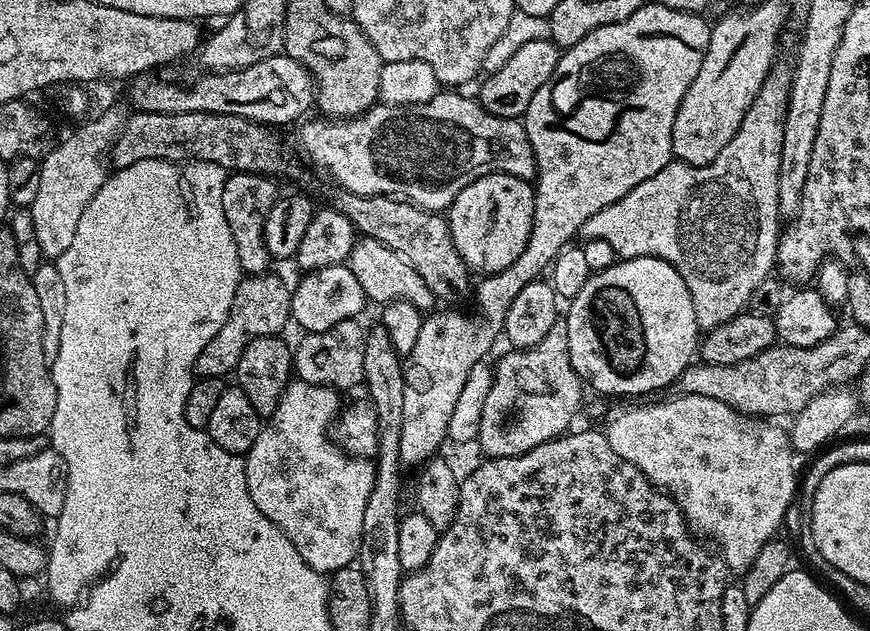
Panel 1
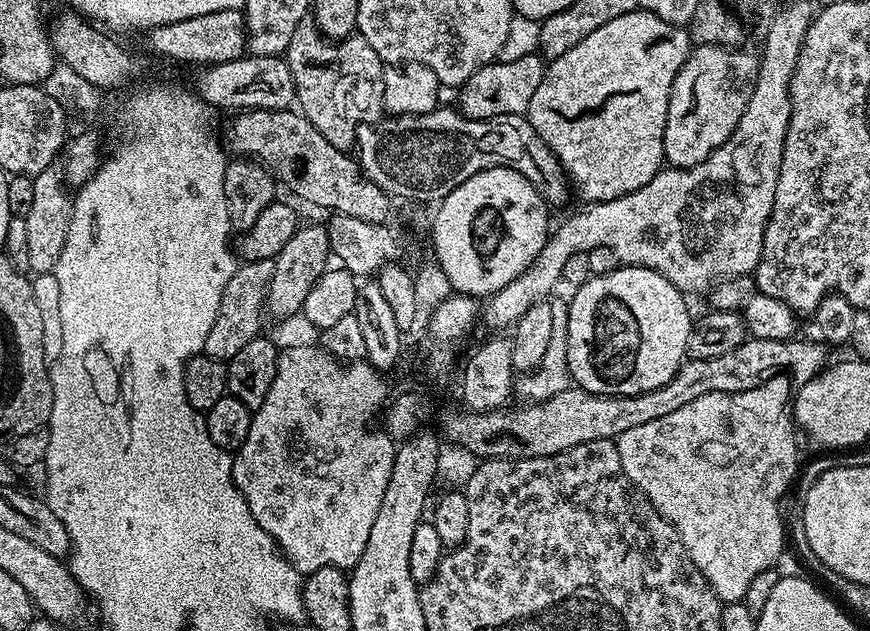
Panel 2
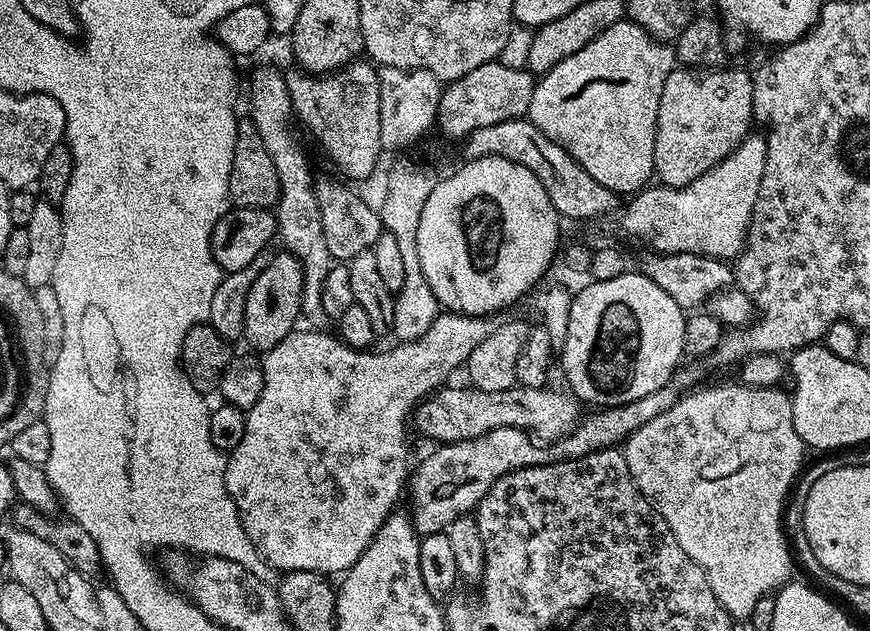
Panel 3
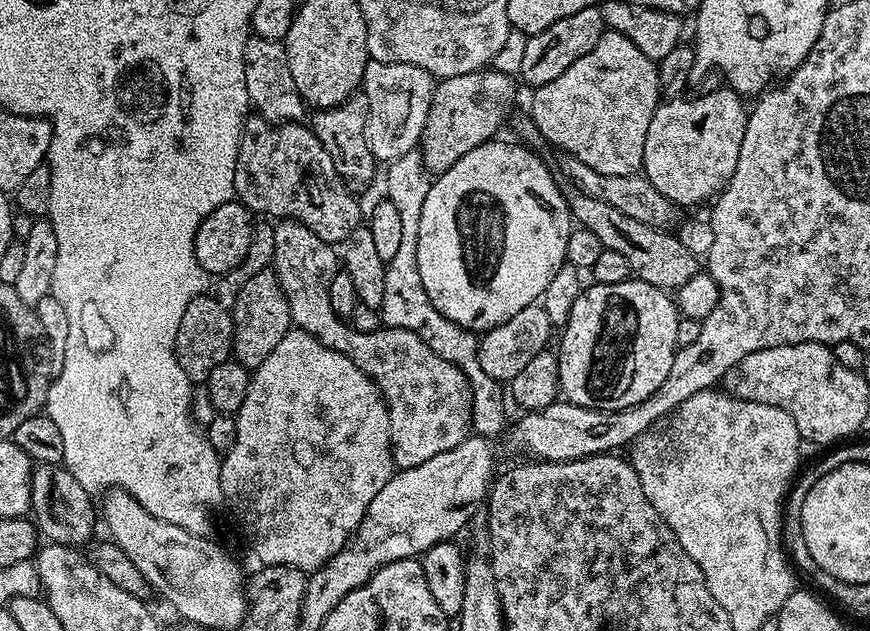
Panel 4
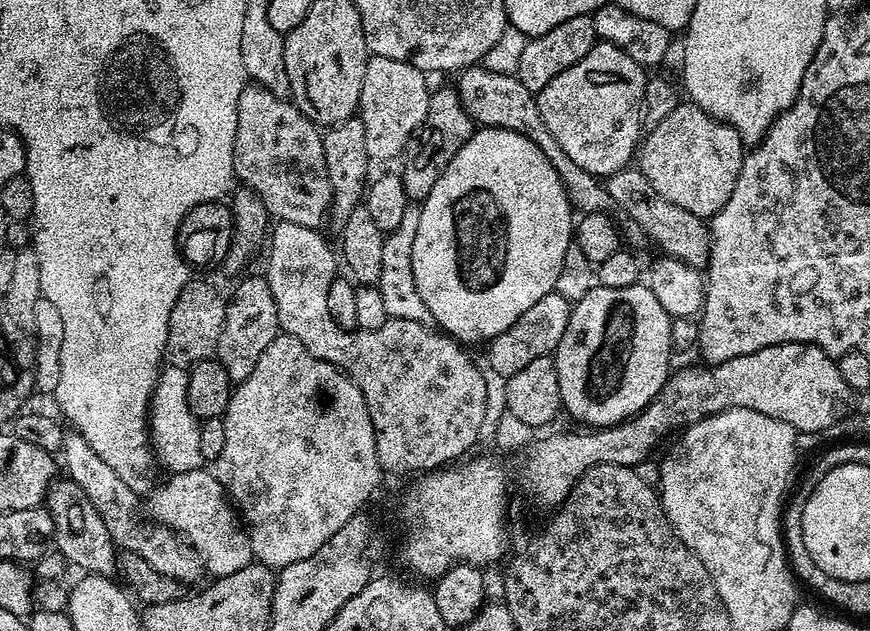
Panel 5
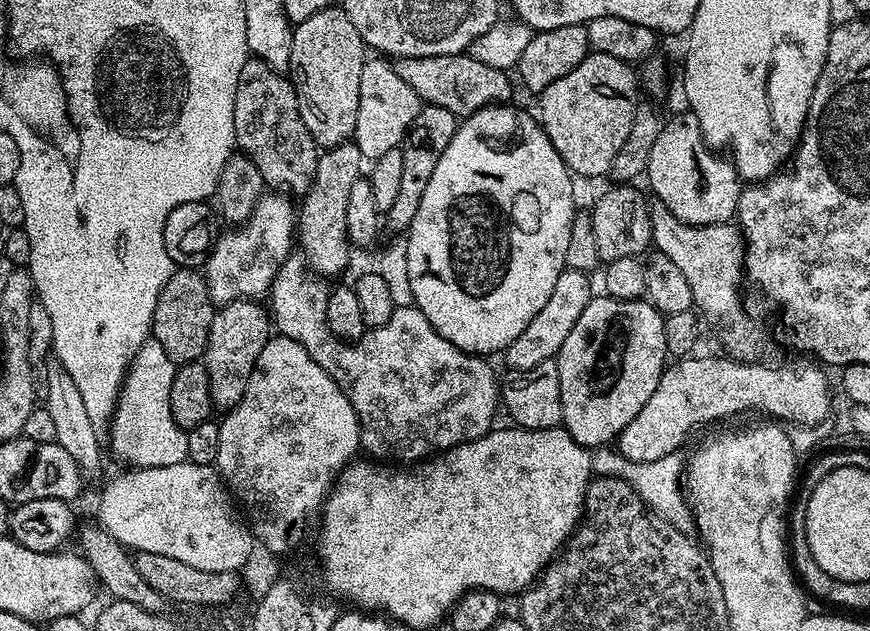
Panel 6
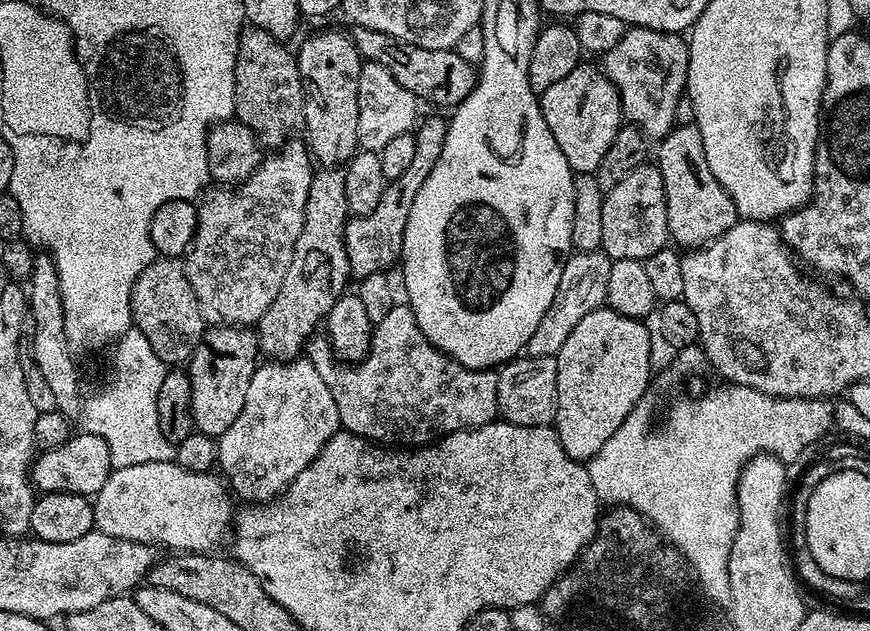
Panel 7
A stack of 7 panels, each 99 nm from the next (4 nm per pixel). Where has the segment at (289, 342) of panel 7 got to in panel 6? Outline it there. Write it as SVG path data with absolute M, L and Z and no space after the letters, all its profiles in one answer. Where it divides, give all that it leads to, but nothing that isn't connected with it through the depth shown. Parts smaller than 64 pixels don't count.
M355 142L340 144L317 155L316 173L303 195L304 205L300 204L298 208L298 248L308 261L309 269L321 277L336 276L348 264L350 245L346 230L346 202L350 202L354 182L362 179L360 167L365 167L365 164Z

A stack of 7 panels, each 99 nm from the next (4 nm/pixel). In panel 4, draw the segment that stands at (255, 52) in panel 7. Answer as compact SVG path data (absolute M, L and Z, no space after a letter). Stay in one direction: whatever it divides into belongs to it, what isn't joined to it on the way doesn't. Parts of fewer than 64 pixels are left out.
M259 114L245 119L234 170L234 190L235 199L246 205L249 212L306 226L322 242L333 246L343 245L348 235L362 224L360 204L356 201L359 199L334 170L326 146L318 142L311 127L300 122L274 124Z

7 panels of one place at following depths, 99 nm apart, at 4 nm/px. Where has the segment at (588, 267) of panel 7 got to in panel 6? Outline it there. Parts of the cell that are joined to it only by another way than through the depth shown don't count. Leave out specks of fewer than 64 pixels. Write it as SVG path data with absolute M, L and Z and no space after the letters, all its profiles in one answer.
M571 270L564 271L558 278L554 294L550 294L546 306L538 310L530 326L526 326L526 330L522 330L522 334L518 334L518 338L514 338L514 342L510 342L510 346L504 349L502 359L509 364L507 367L511 371L530 370L533 366L538 366L538 362L556 359L556 355L562 350L562 342L566 342L570 330L574 330L574 322L582 318L582 310L586 310L586 306L594 298L592 284L588 280L591 279L585 273Z

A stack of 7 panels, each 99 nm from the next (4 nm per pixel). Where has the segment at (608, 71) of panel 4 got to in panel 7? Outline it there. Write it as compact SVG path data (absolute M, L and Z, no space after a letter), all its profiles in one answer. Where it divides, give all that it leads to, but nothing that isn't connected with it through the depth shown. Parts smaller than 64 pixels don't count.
M581 62L566 78L554 82L550 90L539 93L539 98L542 118L546 118L546 126L550 126L550 134L554 134L554 142L566 154L573 173L595 173L622 127L620 91L612 85L612 79L599 67L591 68L588 62Z

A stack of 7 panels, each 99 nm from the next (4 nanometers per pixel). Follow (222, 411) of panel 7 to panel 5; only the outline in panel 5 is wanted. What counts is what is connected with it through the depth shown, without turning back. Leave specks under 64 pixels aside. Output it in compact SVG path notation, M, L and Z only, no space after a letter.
M245 275L239 281L241 284L233 290L233 300L227 301L226 322L222 330L222 338L216 347L216 356L220 365L226 370L233 385L250 378L258 358L262 358L262 350L266 350L266 346L270 346L270 342L274 342L274 338L281 335L278 306L274 306L274 294L270 294L267 279L263 275L247 276Z

